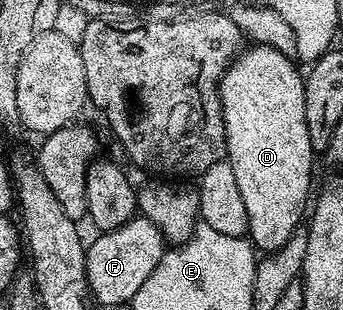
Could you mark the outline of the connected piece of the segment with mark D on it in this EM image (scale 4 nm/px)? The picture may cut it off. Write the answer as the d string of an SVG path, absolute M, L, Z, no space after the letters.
M251 45L240 50L232 59L219 83L219 101L227 138L225 159L231 164L233 177L237 177L241 201L245 201L247 235L250 242L263 253L281 249L281 245L285 245L285 241L289 241L289 237L300 228L305 219L309 196L312 194L311 166L317 155L309 141L309 129L305 125L304 76L295 68L295 64L294 58L279 53L273 47Z

